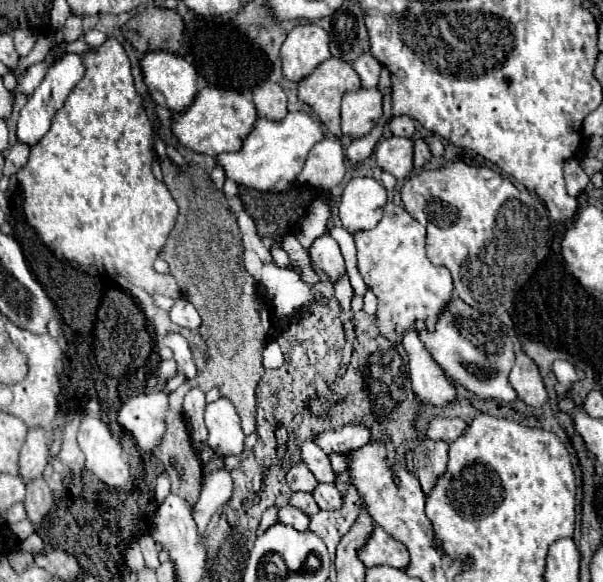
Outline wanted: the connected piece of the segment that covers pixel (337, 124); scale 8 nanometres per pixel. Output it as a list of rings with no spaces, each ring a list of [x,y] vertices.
[[[331,57],[331,59],[323,61],[311,75],[303,77],[297,85],[299,85],[299,99],[301,99],[303,103],[307,103],[307,105],[319,115],[321,123],[323,123],[335,137],[341,137],[341,135],[343,135],[343,133],[341,133],[341,115],[339,115],[341,97],[343,97],[345,91],[357,91],[357,89],[361,87],[361,81],[359,81],[357,73],[355,73],[355,69],[353,69],[349,63],[345,63],[345,61],[337,59],[337,57]]]

